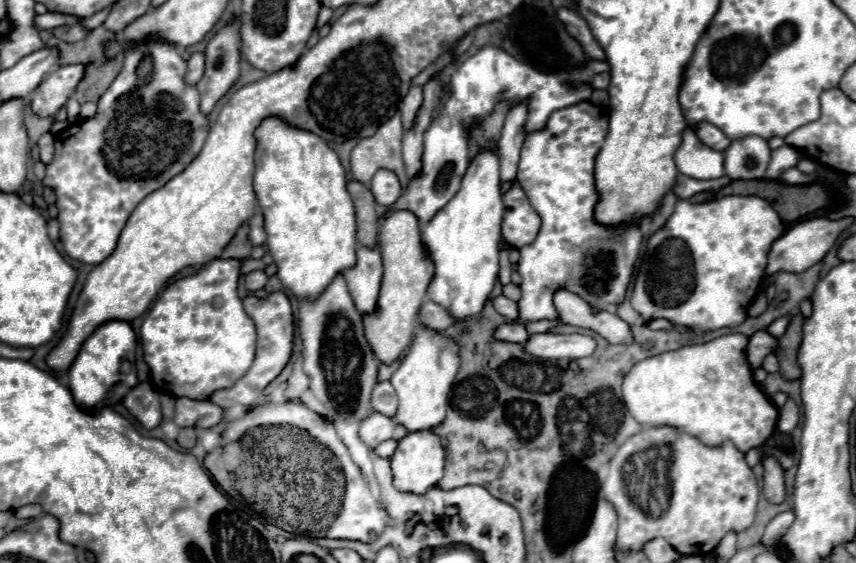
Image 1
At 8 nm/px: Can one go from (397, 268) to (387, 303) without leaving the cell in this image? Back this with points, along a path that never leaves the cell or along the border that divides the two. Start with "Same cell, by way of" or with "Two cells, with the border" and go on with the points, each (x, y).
Same cell, by way of (388, 285)

